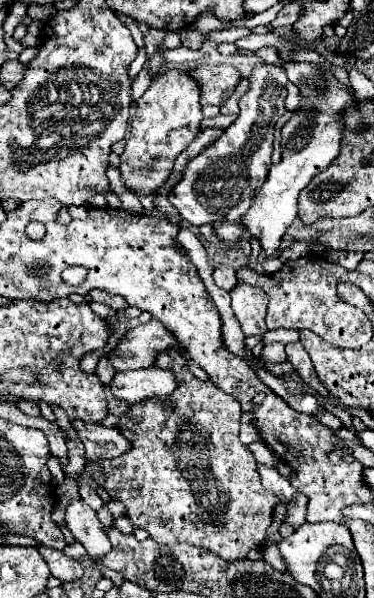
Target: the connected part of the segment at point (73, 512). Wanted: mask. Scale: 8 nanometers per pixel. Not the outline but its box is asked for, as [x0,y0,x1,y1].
[65,500,111,560]

